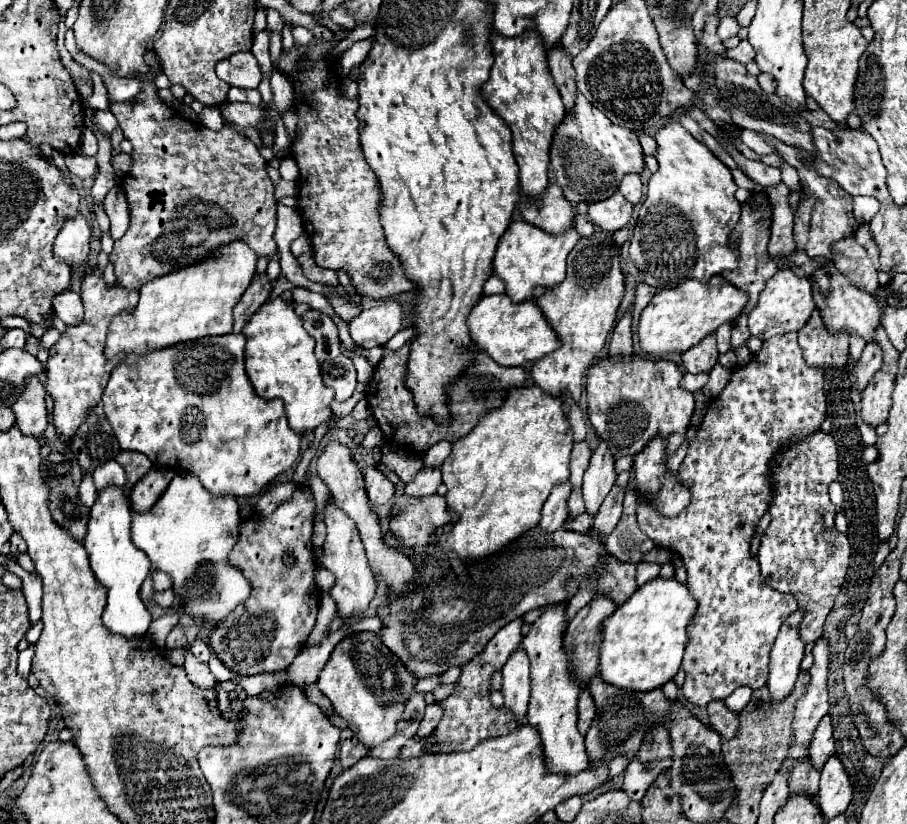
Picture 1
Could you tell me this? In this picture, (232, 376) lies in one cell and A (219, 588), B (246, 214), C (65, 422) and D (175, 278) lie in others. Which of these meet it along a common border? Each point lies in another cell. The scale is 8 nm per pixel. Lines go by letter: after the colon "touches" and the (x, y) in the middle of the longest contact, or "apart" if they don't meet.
A: touches (204, 487)
B: apart
C: touches (107, 382)
D: touches (175, 345)

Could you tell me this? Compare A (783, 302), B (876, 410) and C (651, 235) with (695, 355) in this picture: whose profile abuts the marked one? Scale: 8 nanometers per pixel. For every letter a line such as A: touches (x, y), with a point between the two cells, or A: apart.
A: apart
B: apart
C: apart

